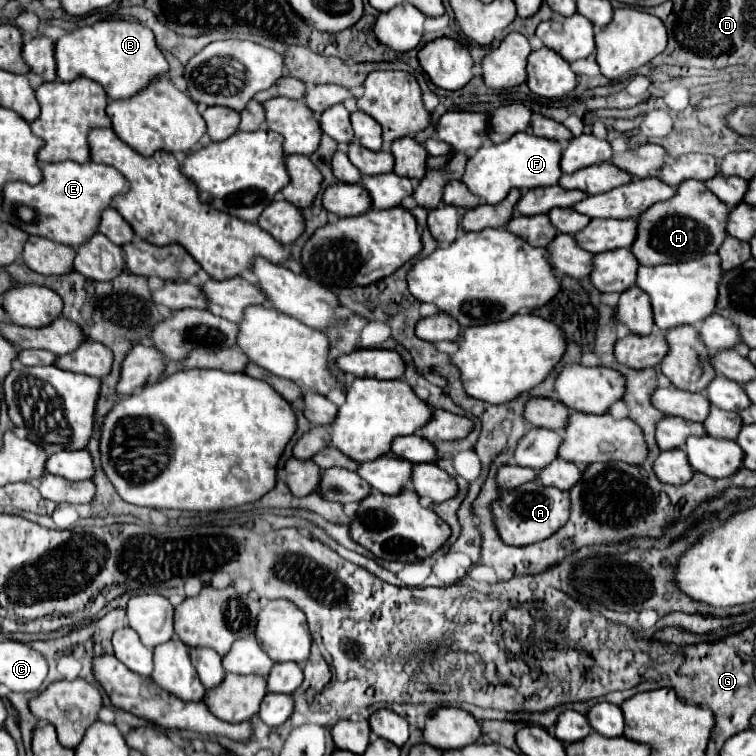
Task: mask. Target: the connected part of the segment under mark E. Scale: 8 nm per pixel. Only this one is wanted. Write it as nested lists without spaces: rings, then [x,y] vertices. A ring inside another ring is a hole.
[[[66,160],[44,164],[42,172],[44,180],[38,186],[30,186],[26,182],[10,182],[4,186],[2,214],[10,224],[32,236],[44,236],[72,248],[88,242],[88,238],[98,232],[102,210],[112,206],[114,196],[130,190],[128,180],[118,170],[96,162],[78,164]]]

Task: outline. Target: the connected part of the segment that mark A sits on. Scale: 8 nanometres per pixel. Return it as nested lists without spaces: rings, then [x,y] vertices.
[[[534,480],[534,482],[522,484],[516,490],[504,492],[492,504],[492,512],[494,512],[494,520],[496,520],[500,538],[506,544],[526,546],[526,544],[534,544],[534,542],[540,542],[544,538],[552,536],[556,530],[560,530],[560,526],[564,526],[564,522],[568,522],[570,498],[568,498],[568,492],[542,486],[538,480]]]

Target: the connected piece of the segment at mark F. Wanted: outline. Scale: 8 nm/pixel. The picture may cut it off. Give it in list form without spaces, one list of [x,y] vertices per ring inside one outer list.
[[[518,132],[504,144],[482,146],[480,150],[476,150],[466,164],[462,182],[482,202],[496,204],[506,198],[510,188],[530,190],[530,188],[538,188],[538,186],[558,184],[558,180],[562,176],[560,158],[562,158],[562,146],[556,140],[540,138],[530,132]]]

